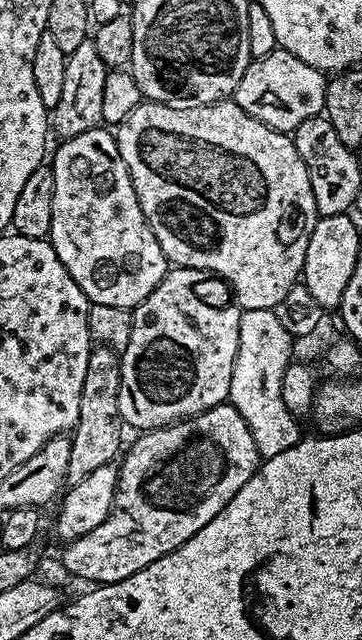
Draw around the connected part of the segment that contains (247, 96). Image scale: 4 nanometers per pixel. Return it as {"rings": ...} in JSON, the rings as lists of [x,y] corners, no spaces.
{"rings":[[[276,47],[269,55],[252,59],[237,83],[233,100],[241,111],[253,115],[253,119],[265,123],[265,127],[291,135],[305,119],[323,113],[328,80],[328,74],[317,67],[309,67],[309,63],[301,63],[297,55],[289,55],[289,51]]]}

